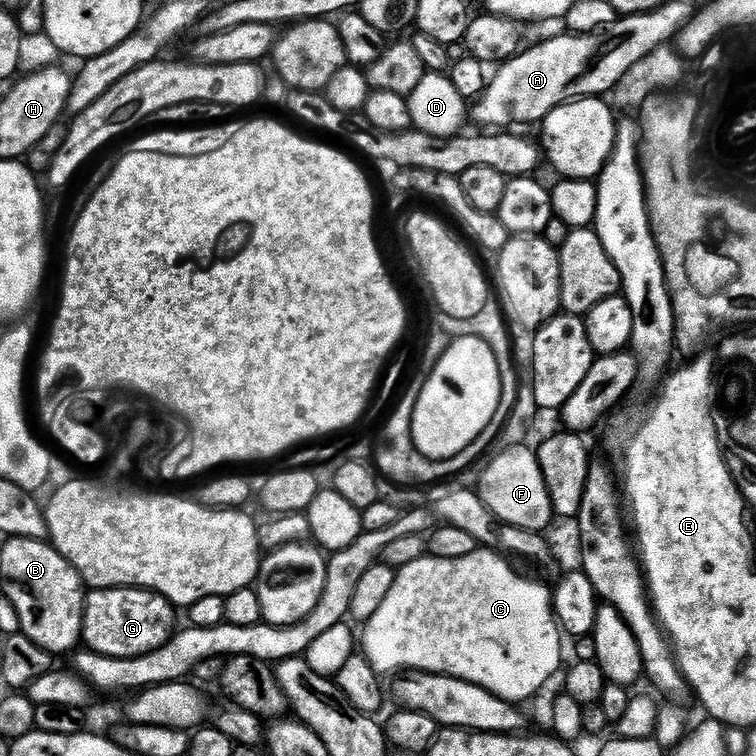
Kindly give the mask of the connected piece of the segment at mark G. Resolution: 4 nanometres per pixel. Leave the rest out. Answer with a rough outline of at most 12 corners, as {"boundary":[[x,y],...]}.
{"boundary":[[97,588],[82,640],[110,658],[150,654],[176,612],[147,588]]}

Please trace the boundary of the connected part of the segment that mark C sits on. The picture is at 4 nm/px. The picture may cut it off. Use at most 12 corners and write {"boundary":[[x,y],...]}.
{"boundary":[[501,553],[399,569],[381,674],[521,702],[560,668],[553,593]]}

